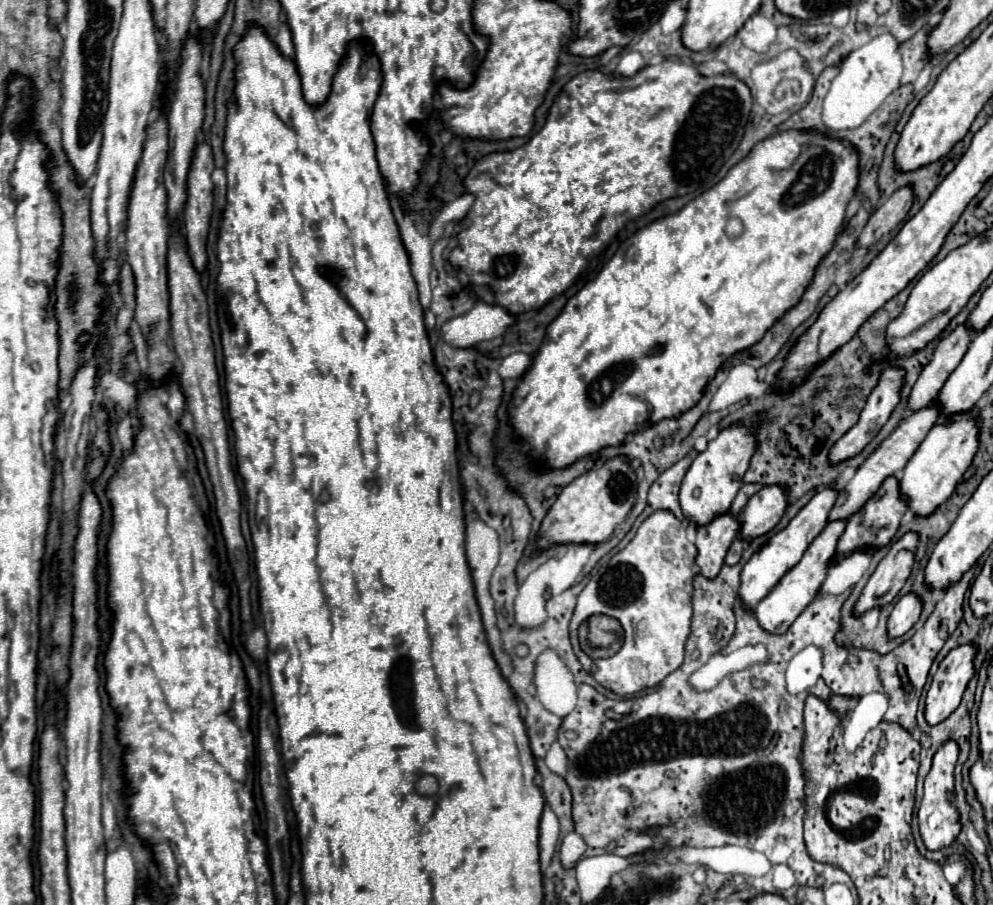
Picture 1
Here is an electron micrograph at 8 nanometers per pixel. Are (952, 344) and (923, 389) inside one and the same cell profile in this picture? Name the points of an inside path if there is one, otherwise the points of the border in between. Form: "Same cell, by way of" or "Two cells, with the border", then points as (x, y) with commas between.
Same cell, by way of (938, 365)

